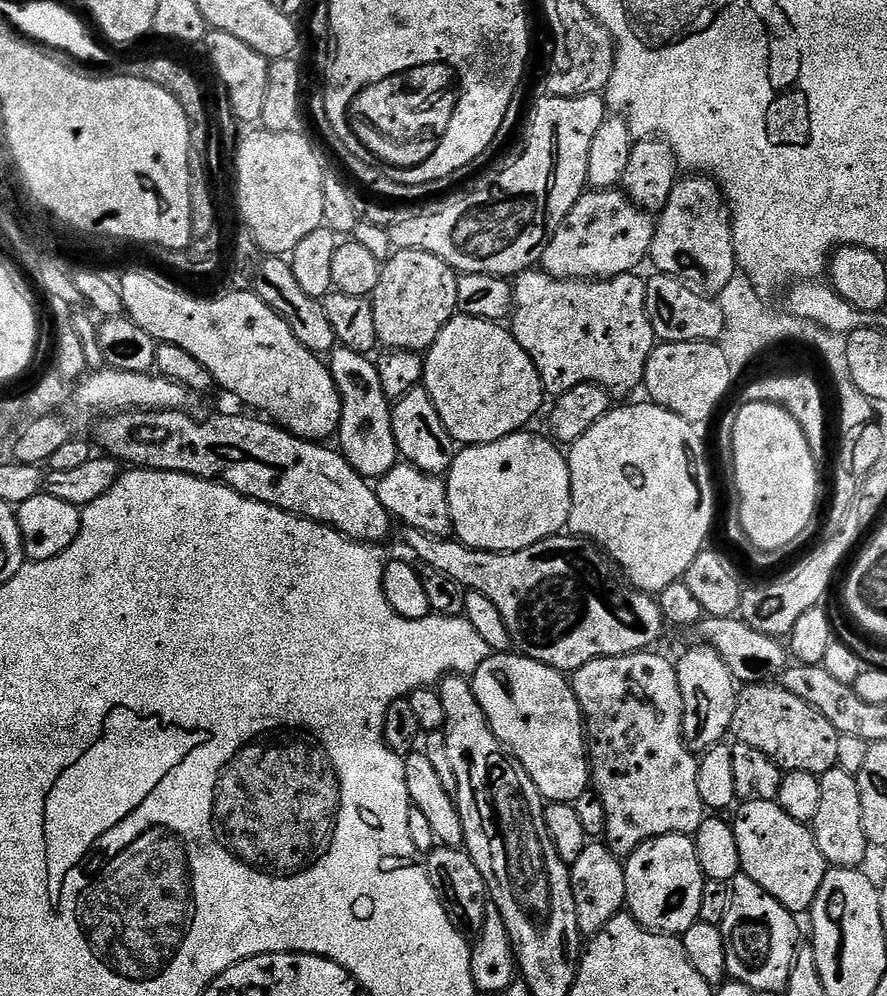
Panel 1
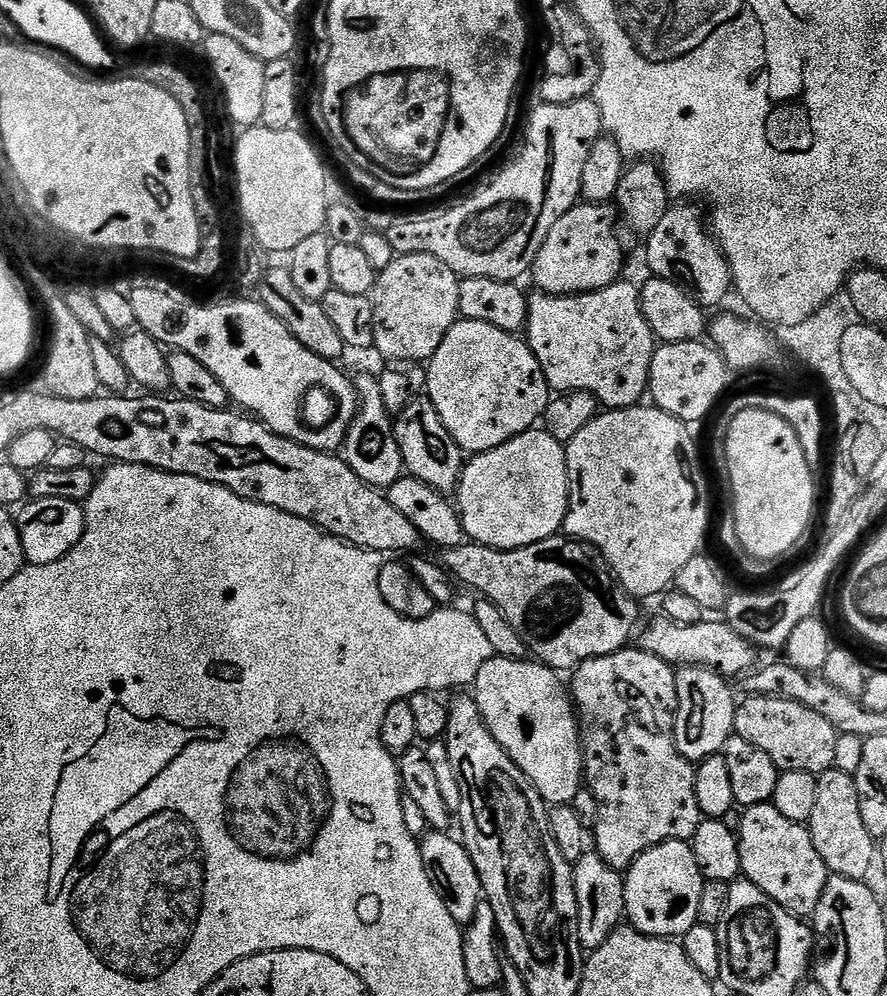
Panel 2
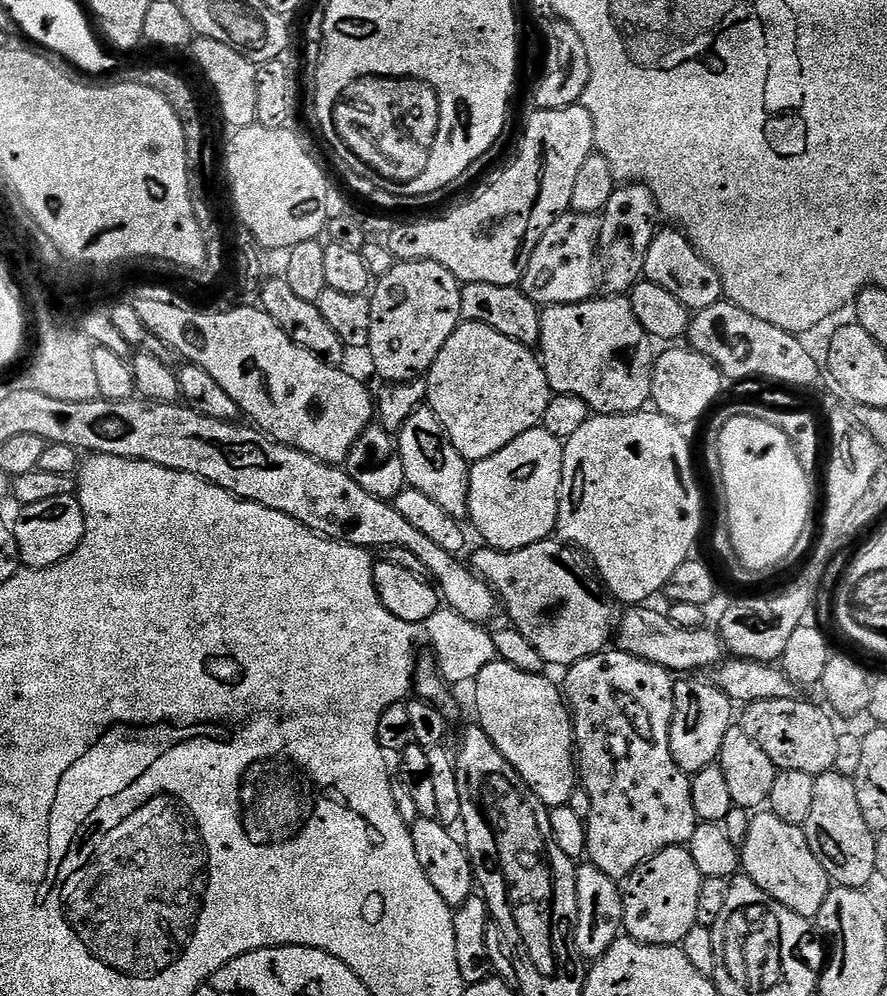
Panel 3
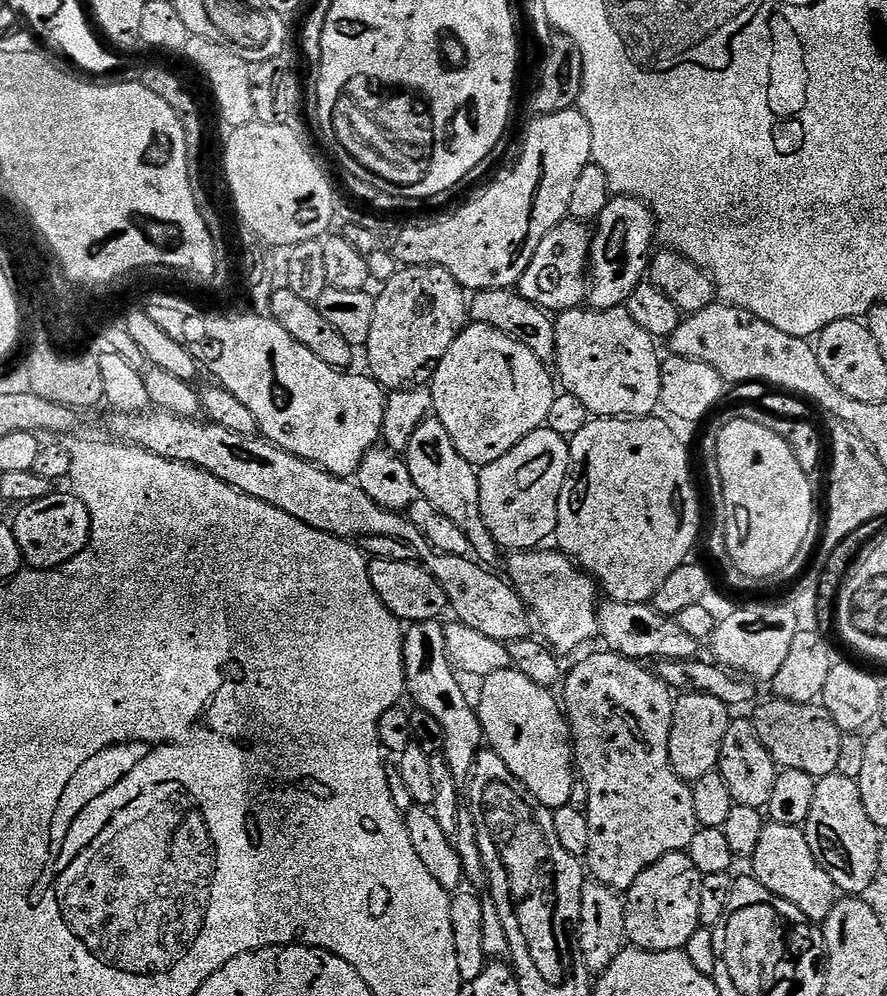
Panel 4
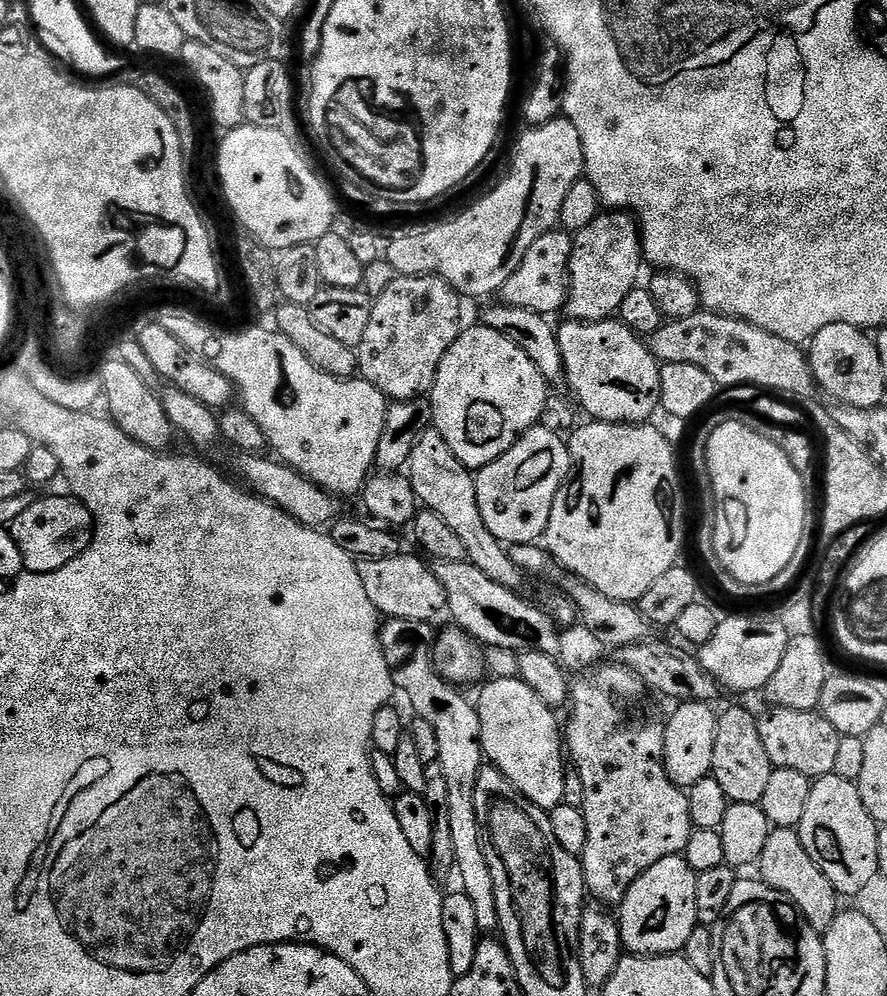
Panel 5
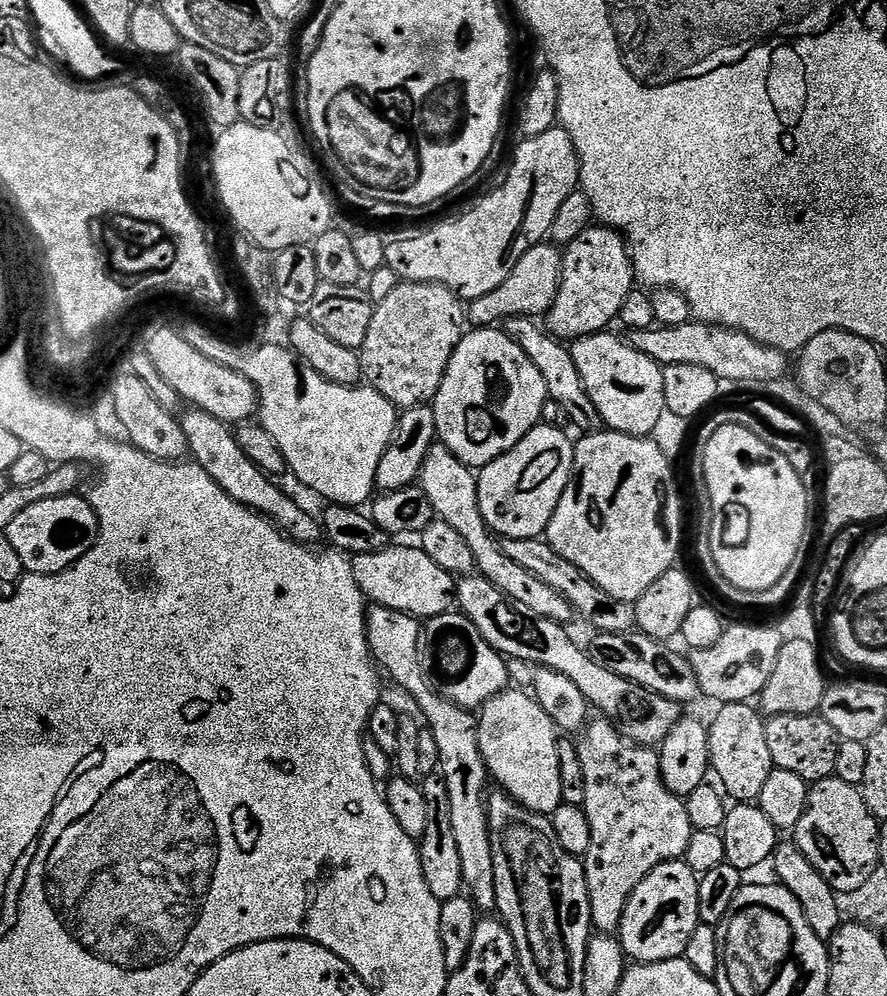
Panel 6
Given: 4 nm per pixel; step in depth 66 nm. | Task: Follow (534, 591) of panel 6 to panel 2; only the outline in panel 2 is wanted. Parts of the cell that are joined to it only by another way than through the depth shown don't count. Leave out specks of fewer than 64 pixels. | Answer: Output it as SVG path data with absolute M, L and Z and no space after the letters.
M427 395L417 396L410 402L410 406L406 406L406 410L402 410L395 417L394 427L396 441L402 450L407 475L426 482L426 486L430 486L435 492L441 494L455 493L460 486L460 475L464 472L466 456L465 453L460 451L459 446L454 442L454 438L450 438L446 426L442 426L442 418L438 418L438 410L434 410L434 402L430 402Z

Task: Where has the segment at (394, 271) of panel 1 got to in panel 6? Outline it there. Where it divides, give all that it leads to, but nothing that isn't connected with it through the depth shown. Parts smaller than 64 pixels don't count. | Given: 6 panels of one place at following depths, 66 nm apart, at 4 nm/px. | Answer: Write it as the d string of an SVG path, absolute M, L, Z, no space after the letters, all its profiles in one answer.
M401 282L398 290L373 307L366 342L358 350L360 375L367 387L382 394L397 410L431 405L465 331L465 305L449 288L426 282Z

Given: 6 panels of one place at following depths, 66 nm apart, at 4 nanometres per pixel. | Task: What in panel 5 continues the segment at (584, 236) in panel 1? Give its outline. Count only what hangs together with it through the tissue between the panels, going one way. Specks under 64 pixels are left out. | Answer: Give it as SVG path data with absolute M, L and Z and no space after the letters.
M553 230L542 234L530 250L526 250L526 258L506 278L504 285L500 287L498 300L501 304L518 306L522 310L536 312L540 316L551 317L552 312L560 312L564 303L568 301L568 267L572 258L574 240L568 232Z

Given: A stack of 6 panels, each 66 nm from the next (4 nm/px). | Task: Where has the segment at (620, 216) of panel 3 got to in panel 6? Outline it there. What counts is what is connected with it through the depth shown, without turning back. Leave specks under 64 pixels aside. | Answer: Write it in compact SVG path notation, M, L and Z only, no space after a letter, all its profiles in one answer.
M591 226L567 244L562 255L564 261L560 271L558 294L546 313L548 331L561 342L571 342L581 340L583 336L592 336L595 332L605 331L612 326L612 323L615 325L622 310L622 302L626 302L626 298L633 292L634 285L637 283L636 271L632 268L632 259L624 237L613 228Z

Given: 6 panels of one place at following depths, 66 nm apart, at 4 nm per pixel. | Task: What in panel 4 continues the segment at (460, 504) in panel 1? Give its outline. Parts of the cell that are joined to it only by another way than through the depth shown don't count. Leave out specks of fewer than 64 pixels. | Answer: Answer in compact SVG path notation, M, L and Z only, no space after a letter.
M548 427L531 432L522 438L502 458L483 465L479 469L480 477L480 510L486 522L486 530L490 530L501 549L536 550L543 540L551 541L556 531L558 518L558 498L568 473L568 440L554 434Z

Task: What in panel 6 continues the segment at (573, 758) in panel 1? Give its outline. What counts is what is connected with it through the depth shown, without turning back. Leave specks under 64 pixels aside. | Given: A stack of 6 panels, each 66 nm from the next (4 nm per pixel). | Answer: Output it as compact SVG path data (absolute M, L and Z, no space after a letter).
M505 690L483 705L478 723L481 756L489 777L531 812L550 814L558 810L562 803L558 729L540 703L527 691Z

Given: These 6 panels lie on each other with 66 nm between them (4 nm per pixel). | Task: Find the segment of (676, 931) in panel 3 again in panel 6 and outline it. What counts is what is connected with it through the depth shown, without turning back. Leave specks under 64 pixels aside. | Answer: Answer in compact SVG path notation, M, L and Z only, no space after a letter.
M682 858L667 860L662 866L650 870L638 890L630 894L618 939L624 948L625 957L637 964L653 964L667 960L679 960L690 942L690 934L700 925L698 914L698 874Z

